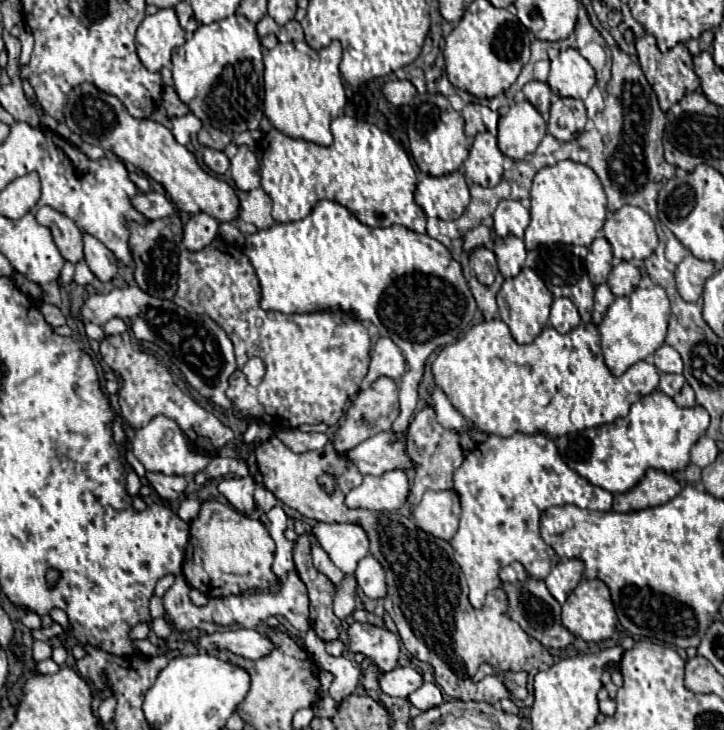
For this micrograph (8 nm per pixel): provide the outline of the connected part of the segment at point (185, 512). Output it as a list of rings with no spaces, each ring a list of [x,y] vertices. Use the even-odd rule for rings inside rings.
[[[182,500],[180,504],[180,510],[178,510],[178,516],[184,520],[184,522],[192,522],[196,516],[198,516],[198,510],[200,510],[200,500]]]

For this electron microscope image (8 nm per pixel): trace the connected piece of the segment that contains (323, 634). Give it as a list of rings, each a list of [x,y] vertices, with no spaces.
[[[308,534],[298,536],[298,540],[294,544],[294,562],[296,562],[296,570],[300,572],[302,582],[308,588],[310,616],[312,616],[314,632],[324,642],[336,640],[340,636],[340,620],[332,612],[334,584],[314,568],[312,552],[310,552],[310,536]]]

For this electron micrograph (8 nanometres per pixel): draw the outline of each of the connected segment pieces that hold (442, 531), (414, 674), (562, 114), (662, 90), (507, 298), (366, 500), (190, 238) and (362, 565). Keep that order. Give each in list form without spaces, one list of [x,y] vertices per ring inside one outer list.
[[[454,490],[426,492],[420,504],[414,508],[414,518],[418,528],[422,528],[424,532],[442,540],[452,540],[452,536],[458,530],[460,512],[462,510],[458,492]]]
[[[398,666],[394,672],[388,674],[380,674],[378,678],[380,682],[380,690],[388,696],[400,696],[400,698],[408,698],[414,690],[418,690],[424,682],[422,674],[414,668],[402,668]]]
[[[554,98],[552,100],[548,132],[554,138],[558,138],[562,142],[568,142],[578,134],[576,114],[574,114],[576,108],[578,108],[578,102],[572,100],[572,98]]]
[[[646,34],[642,38],[636,40],[636,52],[638,52],[638,58],[640,58],[640,66],[642,66],[642,72],[646,76],[646,80],[650,82],[652,90],[656,92],[658,96],[658,102],[660,102],[660,108],[662,112],[668,112],[672,104],[680,102],[682,96],[688,92],[694,92],[698,86],[700,86],[700,80],[692,68],[692,56],[690,52],[686,52],[688,48],[684,44],[676,44],[672,50],[668,50],[666,54],[658,50],[656,46],[656,40],[654,36]]]
[[[524,266],[518,276],[506,278],[496,298],[498,298],[500,318],[508,324],[508,328],[510,328],[510,332],[512,332],[512,336],[514,336],[514,340],[518,344],[532,342],[540,334],[540,330],[548,324],[552,294],[550,294],[546,284],[542,282],[542,278],[534,270]]]
[[[384,472],[382,476],[364,476],[362,486],[346,496],[348,508],[368,508],[378,512],[400,510],[406,504],[410,484],[404,472]]]
[[[200,212],[200,214],[194,214],[186,226],[184,226],[184,246],[192,252],[198,252],[198,250],[204,250],[206,246],[210,246],[216,238],[216,232],[218,232],[218,222],[216,218]]]
[[[366,556],[358,562],[356,568],[356,582],[362,588],[362,592],[368,598],[384,598],[386,596],[386,584],[384,584],[384,570],[380,562],[374,556]]]

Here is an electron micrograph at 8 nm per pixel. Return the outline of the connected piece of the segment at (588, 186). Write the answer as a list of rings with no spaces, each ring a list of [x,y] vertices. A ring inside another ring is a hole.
[[[562,160],[554,166],[542,168],[534,176],[534,184],[530,190],[530,226],[526,228],[526,250],[532,250],[538,244],[580,244],[590,246],[592,240],[602,230],[606,220],[606,194],[594,170],[584,164]]]

